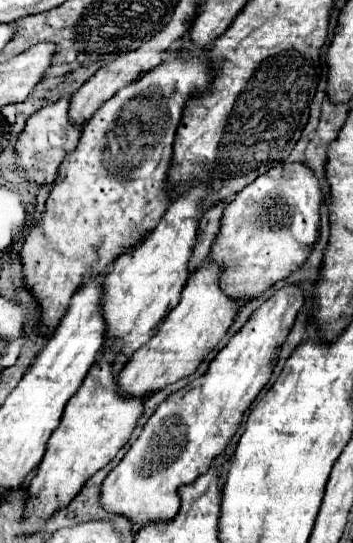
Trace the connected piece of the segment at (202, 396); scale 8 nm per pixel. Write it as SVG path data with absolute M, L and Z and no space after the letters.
M303 283L299 285L285 285L279 291L273 293L259 309L251 313L247 323L231 337L231 341L215 355L215 359L209 363L207 373L193 379L187 389L179 389L171 393L159 407L157 411L149 417L145 423L139 439L129 447L129 451L123 455L119 465L105 477L103 489L101 489L101 505L107 511L121 513L129 517L135 525L145 525L149 521L167 521L173 519L179 511L179 497L177 489L193 483L199 475L203 475L211 461L223 453L227 447L229 439L235 435L243 421L243 413L249 409L257 393L267 385L271 379L273 367L279 357L279 349L283 341L287 339L301 307L305 303L303 295Z

